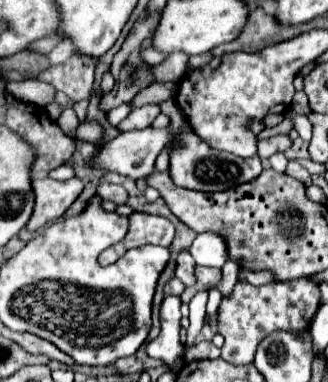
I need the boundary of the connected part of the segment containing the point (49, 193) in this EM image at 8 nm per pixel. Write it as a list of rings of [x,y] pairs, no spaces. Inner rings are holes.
[[[43,176],[33,178],[31,186],[35,192],[35,208],[25,226],[29,232],[35,232],[45,224],[61,218],[83,190],[83,182],[79,178],[59,182],[49,176]]]

